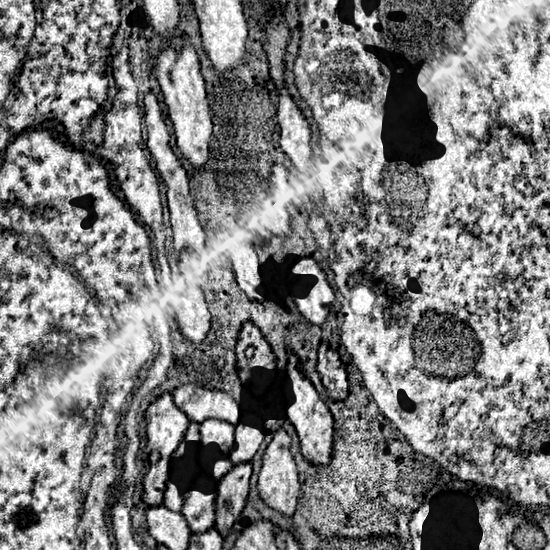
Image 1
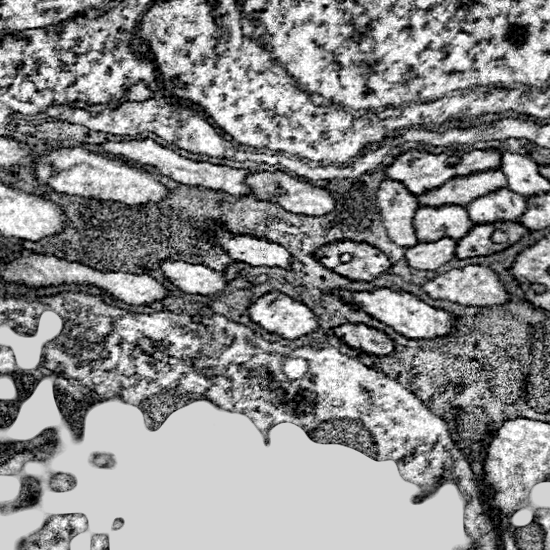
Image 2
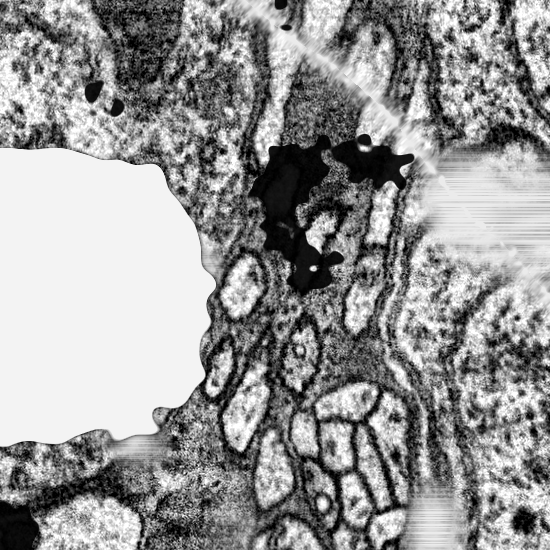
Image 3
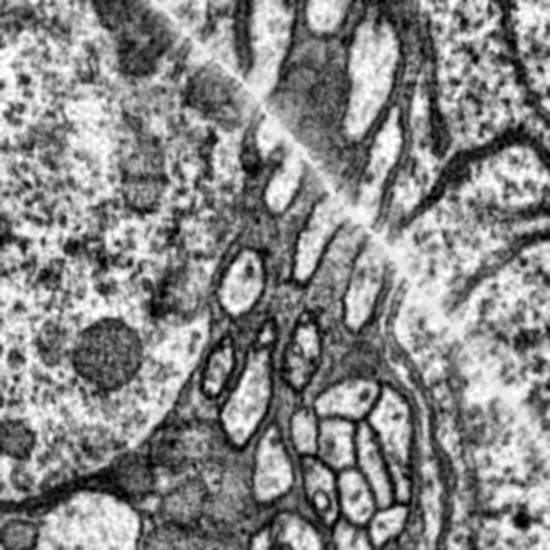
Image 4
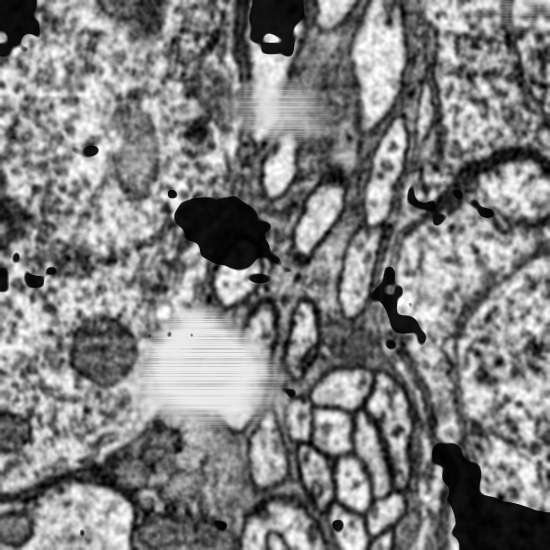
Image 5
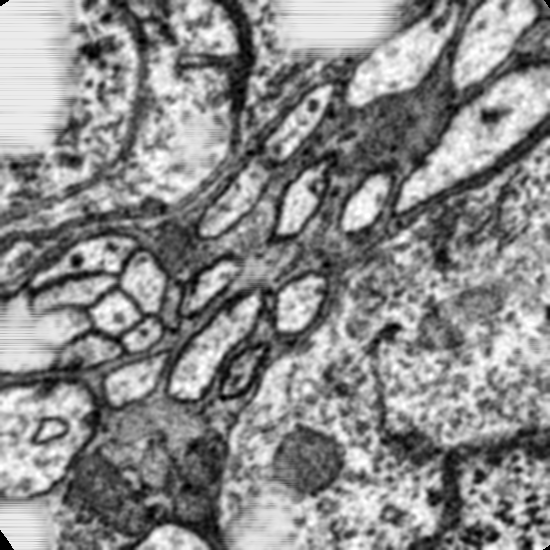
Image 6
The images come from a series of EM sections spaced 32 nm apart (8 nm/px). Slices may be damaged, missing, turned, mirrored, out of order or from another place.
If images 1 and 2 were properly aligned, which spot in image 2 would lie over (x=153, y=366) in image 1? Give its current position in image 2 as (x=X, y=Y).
(x=363, y=161)

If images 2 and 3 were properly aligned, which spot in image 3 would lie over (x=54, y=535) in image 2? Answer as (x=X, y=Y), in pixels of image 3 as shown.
(x=20, y=63)

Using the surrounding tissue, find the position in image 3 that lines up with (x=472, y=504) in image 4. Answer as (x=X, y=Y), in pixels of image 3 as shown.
(x=473, y=505)

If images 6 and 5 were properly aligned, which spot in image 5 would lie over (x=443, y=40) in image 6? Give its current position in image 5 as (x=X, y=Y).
(x=373, y=3)

